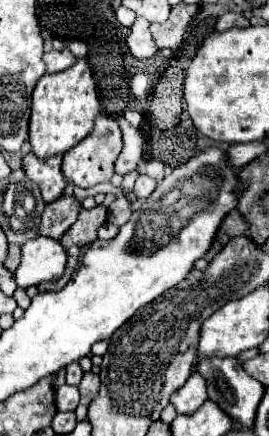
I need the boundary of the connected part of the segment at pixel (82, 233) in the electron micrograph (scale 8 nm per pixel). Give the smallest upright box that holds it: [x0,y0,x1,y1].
[38,205,108,293]

